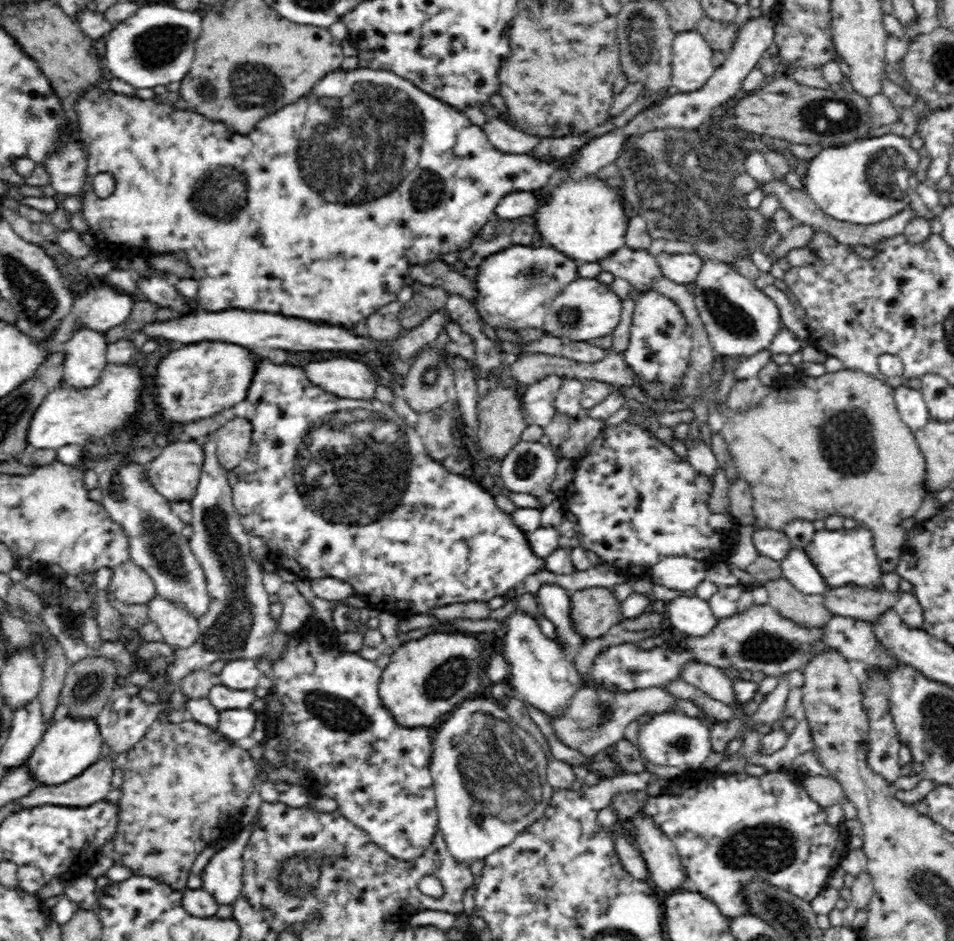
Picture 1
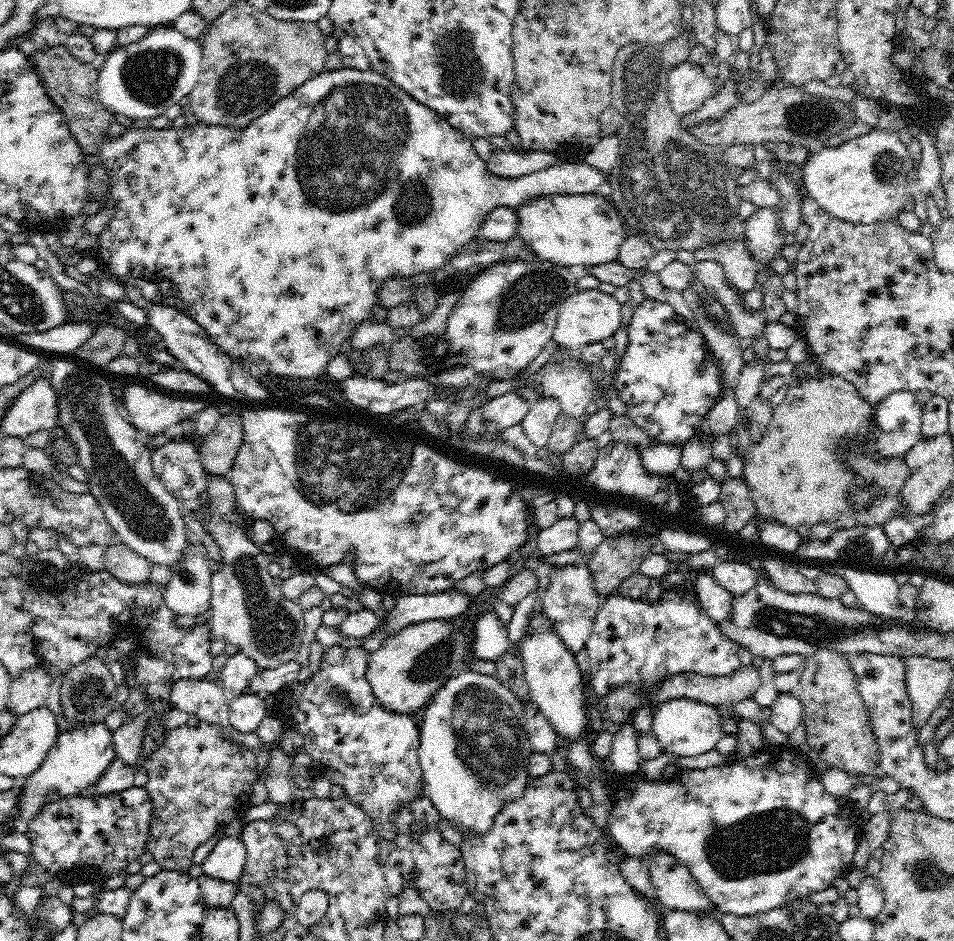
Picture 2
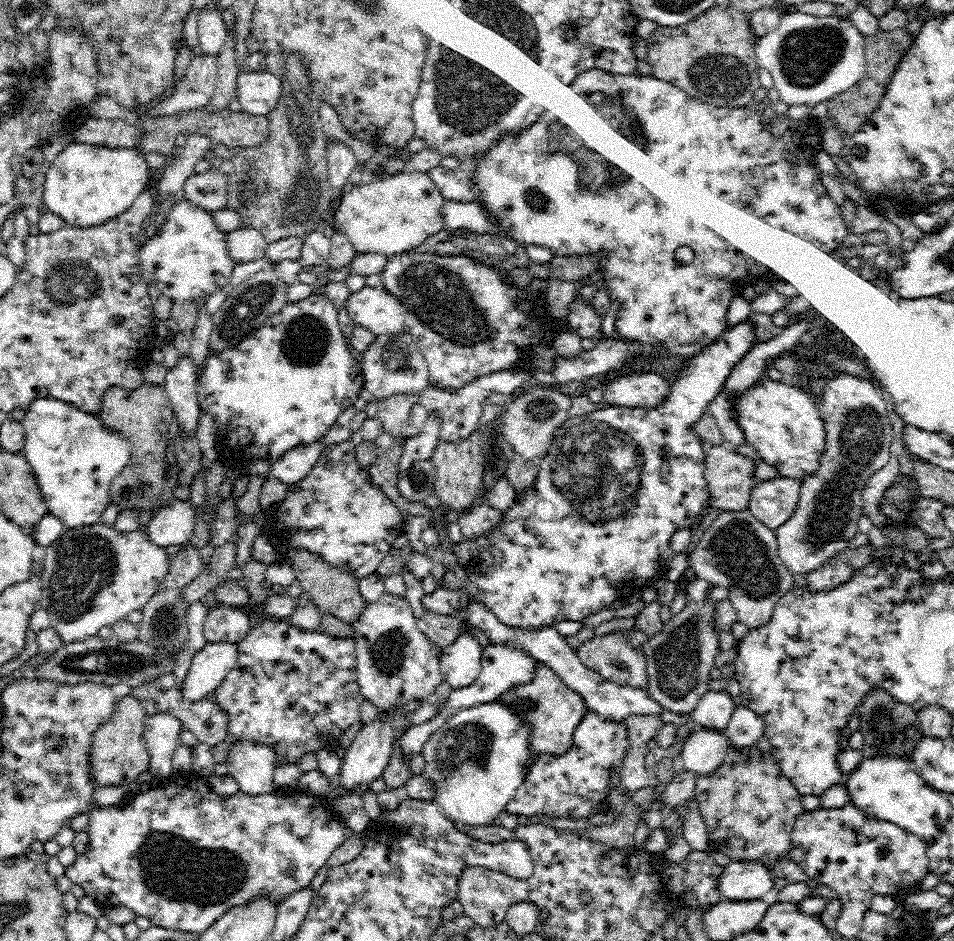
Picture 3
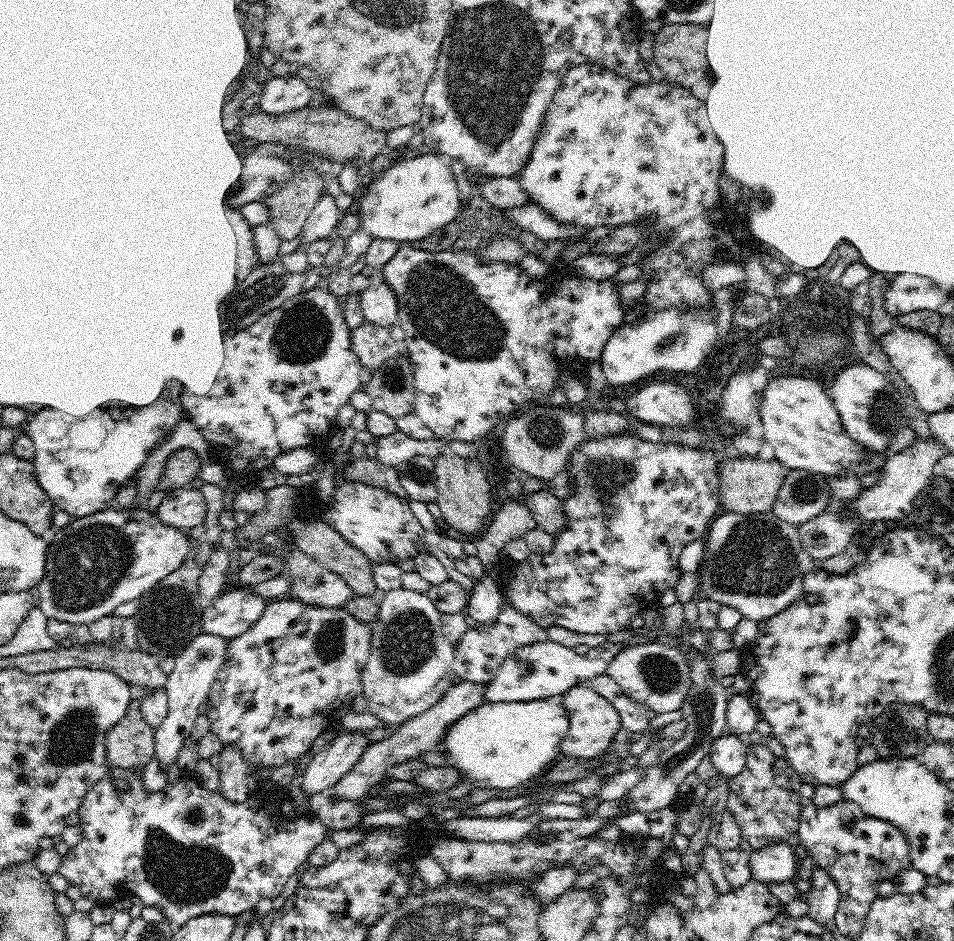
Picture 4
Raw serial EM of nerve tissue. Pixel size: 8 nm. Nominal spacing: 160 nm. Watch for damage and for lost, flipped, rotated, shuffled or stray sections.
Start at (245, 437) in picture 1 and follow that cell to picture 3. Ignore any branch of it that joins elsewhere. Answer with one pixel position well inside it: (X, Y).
(731, 476)

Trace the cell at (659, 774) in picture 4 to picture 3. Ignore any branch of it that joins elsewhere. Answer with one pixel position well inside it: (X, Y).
(679, 660)

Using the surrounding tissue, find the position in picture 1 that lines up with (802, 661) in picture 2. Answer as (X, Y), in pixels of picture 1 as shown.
(799, 681)

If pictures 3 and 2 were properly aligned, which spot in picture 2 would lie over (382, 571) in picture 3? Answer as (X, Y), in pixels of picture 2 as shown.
(580, 528)

